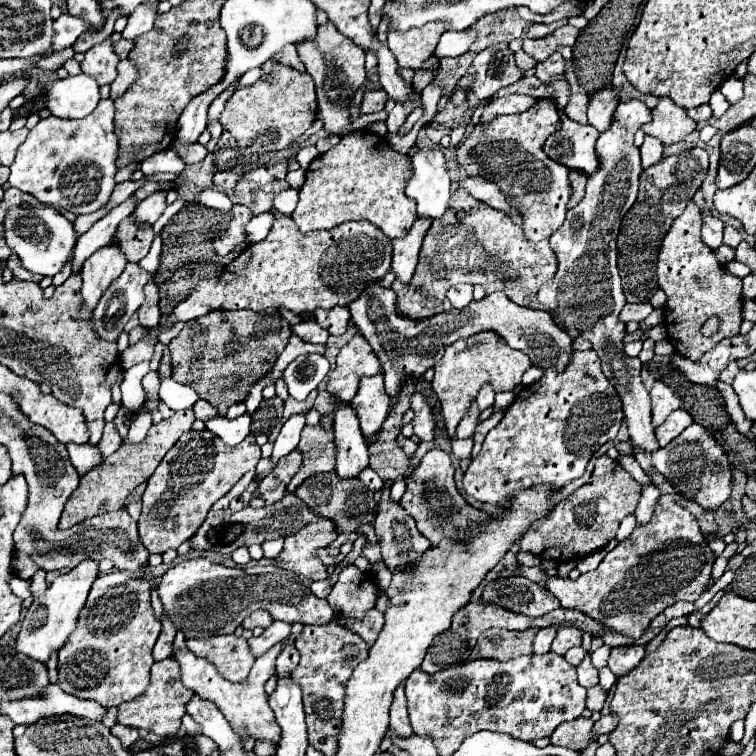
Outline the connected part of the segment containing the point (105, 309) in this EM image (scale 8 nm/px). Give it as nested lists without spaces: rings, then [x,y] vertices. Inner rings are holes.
[[[127,264],[123,274],[105,290],[101,304],[93,312],[93,332],[97,338],[115,342],[125,324],[143,304],[143,286],[151,276],[139,264]]]

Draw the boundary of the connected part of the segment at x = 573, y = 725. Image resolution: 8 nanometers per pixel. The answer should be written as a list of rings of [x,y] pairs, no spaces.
[[[583,716],[573,720],[573,722],[565,722],[565,724],[555,728],[555,732],[551,736],[551,744],[573,748],[573,750],[581,752],[593,742],[591,728],[593,728],[593,720],[583,718]]]

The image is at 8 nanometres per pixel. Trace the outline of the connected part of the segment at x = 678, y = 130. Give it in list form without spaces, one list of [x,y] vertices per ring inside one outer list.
[[[659,98],[657,108],[653,108],[653,120],[645,124],[641,130],[649,136],[659,138],[665,146],[681,142],[687,134],[695,130],[697,122],[691,120],[685,108],[677,106],[669,98]]]

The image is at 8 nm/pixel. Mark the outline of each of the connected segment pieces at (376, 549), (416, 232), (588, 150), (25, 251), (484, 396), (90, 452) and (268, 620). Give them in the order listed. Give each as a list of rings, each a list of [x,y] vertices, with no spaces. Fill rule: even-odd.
[[[369,542],[365,543],[365,548],[363,548],[363,552],[361,552],[371,564],[375,564],[375,562],[379,562],[381,560],[381,548],[379,543],[370,544]]]
[[[419,216],[405,238],[393,240],[393,264],[391,264],[391,268],[395,270],[397,280],[401,280],[401,282],[411,280],[415,266],[417,266],[421,242],[423,242],[425,232],[431,226],[431,222],[433,220],[427,218],[427,216]]]
[[[561,114],[561,130],[557,130],[545,142],[545,152],[551,160],[567,166],[569,170],[579,170],[591,176],[599,170],[599,156],[595,150],[597,130],[593,126],[583,126]]]
[[[11,206],[3,220],[3,238],[7,246],[19,256],[21,264],[29,272],[41,276],[55,276],[63,268],[69,252],[75,246],[73,224],[51,206],[39,206],[39,208]]]
[[[485,384],[485,386],[479,390],[479,394],[477,394],[477,404],[479,404],[479,408],[485,410],[485,408],[493,406],[493,400],[495,400],[495,390],[493,390],[491,384]]]
[[[67,444],[67,450],[69,450],[69,458],[71,458],[73,466],[77,468],[77,472],[81,476],[85,476],[85,472],[91,472],[93,468],[97,468],[103,462],[99,448],[93,444],[83,444],[83,446]]]
[[[257,610],[257,612],[253,612],[251,616],[247,616],[247,618],[245,618],[245,622],[243,622],[243,628],[247,628],[247,630],[253,630],[255,626],[267,628],[267,626],[271,626],[271,624],[273,624],[273,616],[271,616],[267,610]]]

